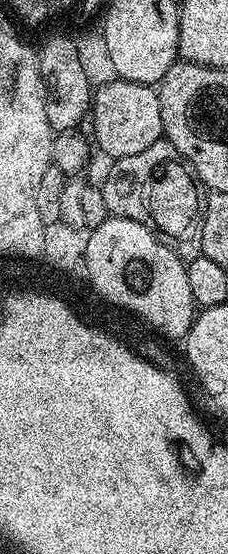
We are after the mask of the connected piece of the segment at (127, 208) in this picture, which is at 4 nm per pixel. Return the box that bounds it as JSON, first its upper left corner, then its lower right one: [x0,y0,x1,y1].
[100,139,203,262]

